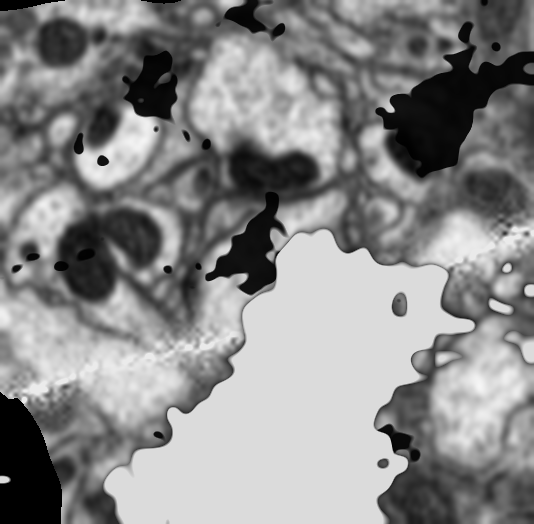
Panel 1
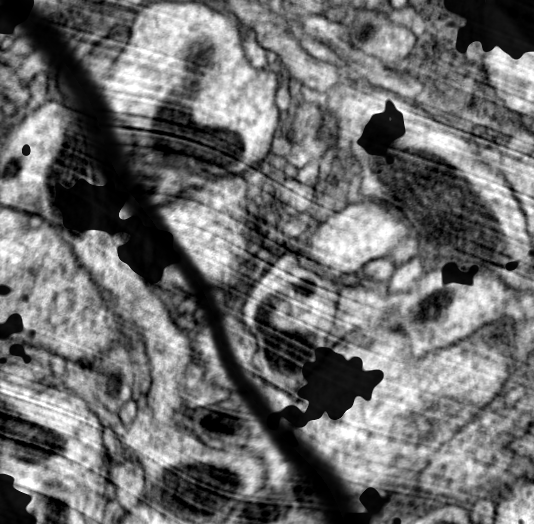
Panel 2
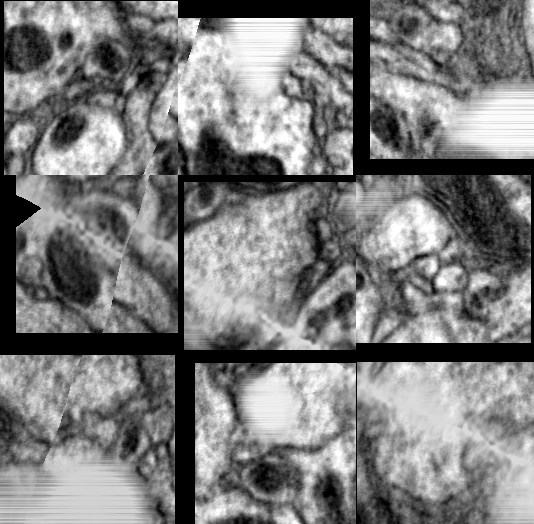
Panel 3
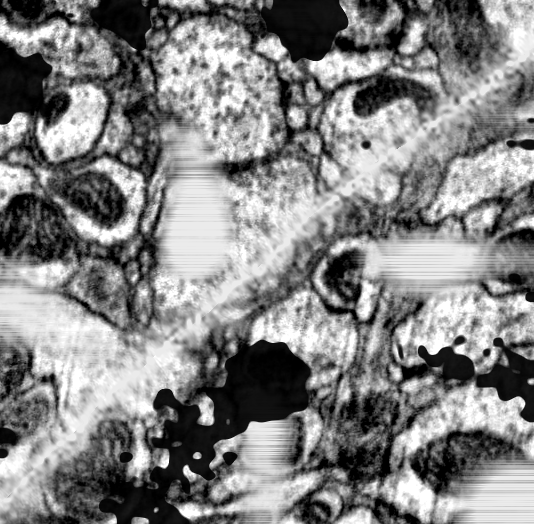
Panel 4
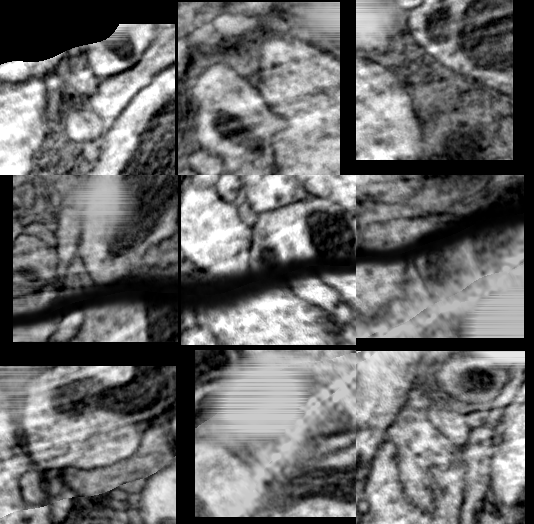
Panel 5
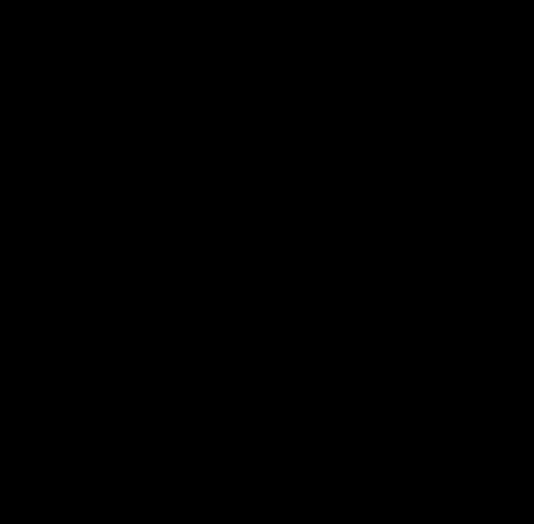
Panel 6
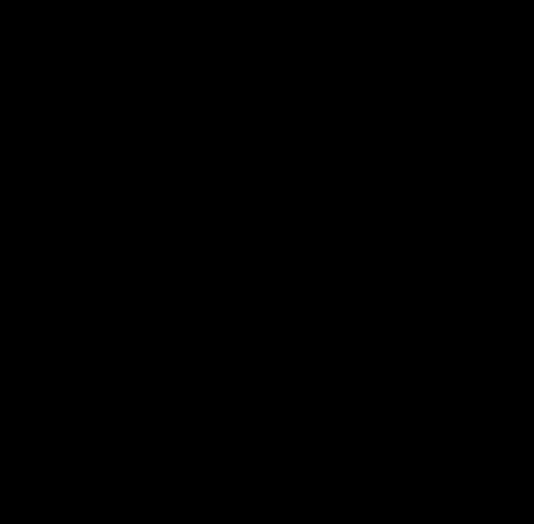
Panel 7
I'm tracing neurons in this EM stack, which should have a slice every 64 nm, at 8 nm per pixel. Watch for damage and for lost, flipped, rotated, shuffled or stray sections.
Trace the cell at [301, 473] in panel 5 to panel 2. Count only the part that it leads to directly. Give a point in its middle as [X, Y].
[48, 168]

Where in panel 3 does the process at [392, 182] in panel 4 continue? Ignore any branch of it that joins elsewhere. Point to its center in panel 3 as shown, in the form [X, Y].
[354, 237]

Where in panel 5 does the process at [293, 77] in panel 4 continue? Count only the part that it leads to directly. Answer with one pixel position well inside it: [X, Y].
[66, 329]

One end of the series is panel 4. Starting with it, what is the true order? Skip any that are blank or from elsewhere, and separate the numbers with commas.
4, 1, 3, 2, 5

